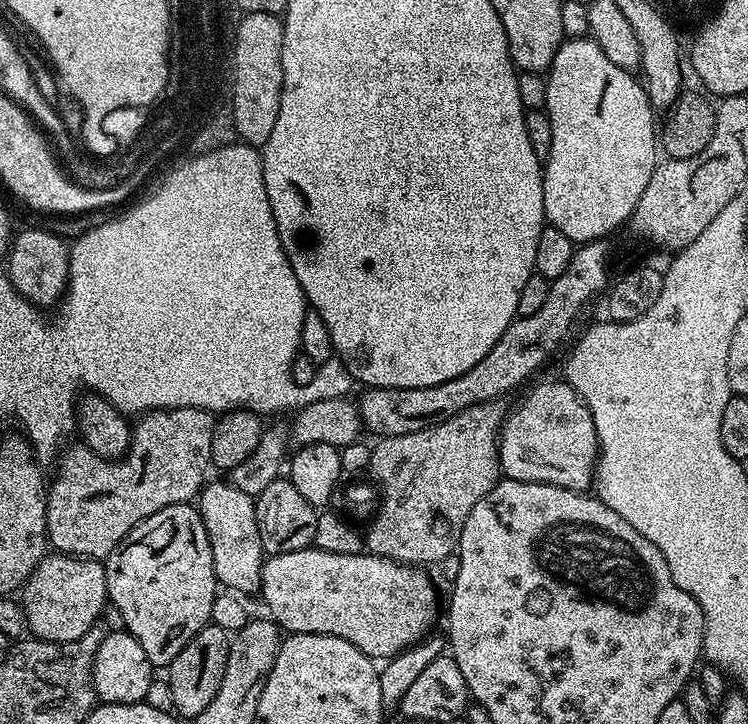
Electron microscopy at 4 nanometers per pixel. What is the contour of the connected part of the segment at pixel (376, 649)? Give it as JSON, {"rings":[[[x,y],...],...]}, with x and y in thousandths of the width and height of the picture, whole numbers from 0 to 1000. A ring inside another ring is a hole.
{"rings":[[[418,754],[405,757],[404,760],[388,760],[388,765],[366,765],[365,768],[358,768],[353,775],[346,822],[349,825],[353,823],[353,834],[358,838],[357,849],[368,856],[370,863],[381,874],[441,876],[452,881],[463,881],[463,887],[479,892],[479,898],[484,898],[484,903],[497,907],[499,913],[513,914],[529,906],[533,901],[541,901],[551,891],[560,890],[570,876],[579,872],[578,860],[583,856],[583,844],[587,840],[590,844],[591,829],[583,825],[583,812],[578,808],[576,798],[567,790],[571,789],[566,783],[535,779],[531,773],[524,773],[520,768],[499,768],[491,761],[484,761],[479,765],[441,765],[436,760]]]}

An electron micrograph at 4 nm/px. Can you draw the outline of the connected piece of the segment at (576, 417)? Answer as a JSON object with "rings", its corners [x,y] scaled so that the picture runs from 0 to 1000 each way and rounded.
{"rings":[[[722,530],[690,565],[678,570],[668,593],[668,649],[678,662],[751,671],[757,677],[786,680],[797,662],[797,638],[802,628],[794,577],[781,552],[759,532]]]}

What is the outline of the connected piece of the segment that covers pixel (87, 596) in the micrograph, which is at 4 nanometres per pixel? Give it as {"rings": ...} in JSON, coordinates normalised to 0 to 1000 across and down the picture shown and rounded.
{"rings":[[[60,767],[29,814],[37,873],[47,883],[66,884],[74,890],[110,881],[110,876],[115,876],[115,870],[120,870],[138,852],[146,831],[138,778],[110,768]]]}

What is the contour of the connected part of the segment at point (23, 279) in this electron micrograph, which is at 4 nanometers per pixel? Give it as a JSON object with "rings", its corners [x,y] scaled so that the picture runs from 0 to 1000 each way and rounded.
{"rings":[[[32,315],[20,322],[16,338],[11,343],[8,374],[13,390],[41,420],[55,428],[79,421],[91,402],[91,349],[92,338],[86,338],[80,326],[63,320],[59,315]]]}

